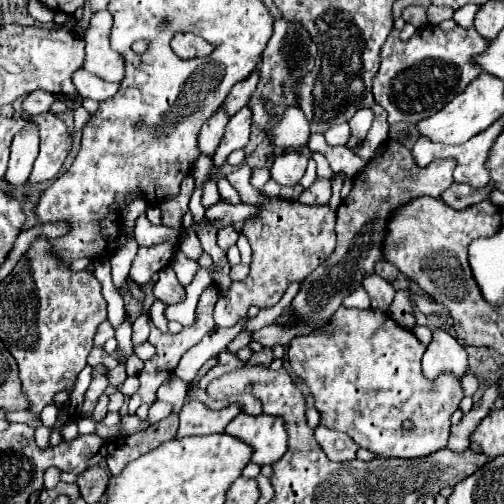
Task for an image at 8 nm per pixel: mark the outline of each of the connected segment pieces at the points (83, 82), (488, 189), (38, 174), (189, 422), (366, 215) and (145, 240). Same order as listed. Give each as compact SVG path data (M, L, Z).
M84 68L74 72L72 82L78 88L80 96L92 98L92 100L98 100L98 102L104 102L104 100L116 96L116 92L120 88L120 84L112 84L112 82L100 80L98 76L92 76L92 72L84 72Z
M454 182L440 198L452 208L468 208L470 204L486 200L494 190L496 190L496 186L492 182L486 184L484 188L468 188L468 184Z
M52 112L32 116L32 120L40 126L40 154L30 174L30 182L46 182L58 176L70 152L72 138L66 124Z
M188 400L180 410L178 436L200 436L224 432L228 422L240 414L240 404L228 404L222 410L212 410L198 400Z
M386 140L376 152L376 156L370 160L366 170L354 176L354 188L350 196L340 204L336 212L336 234L338 234L336 250L332 252L332 256L328 256L328 260L324 260L324 264L320 264L300 284L300 292L290 304L292 312L296 312L296 316L302 316L300 318L302 322L292 324L292 328L280 328L280 322L274 322L254 332L252 340L260 342L262 346L274 346L274 344L288 346L294 336L310 334L322 324L326 324L330 316L342 306L342 300L352 292L356 292L362 286L362 280L374 274L376 262L384 258L382 246L384 246L384 238L388 232L386 226L392 218L392 212L420 196L438 198L454 182L452 180L454 166L456 166L456 160L454 162L434 160L432 164L428 164L428 168L420 168L406 146L394 140Z
M140 214L136 218L136 226L134 226L134 236L138 246L152 246L152 244L160 244L160 242L172 242L176 244L178 238L180 242L186 238L186 230L182 228L164 228L164 226L152 226L146 218L146 214Z

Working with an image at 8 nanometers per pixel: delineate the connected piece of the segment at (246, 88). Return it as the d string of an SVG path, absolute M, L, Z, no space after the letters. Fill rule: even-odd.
M254 72L254 74L248 76L246 80L242 80L242 82L238 82L238 84L232 86L230 94L226 96L226 100L224 100L224 104L222 104L226 116L234 116L242 106L248 104L250 96L252 96L252 92L254 92L254 88L256 88L256 84L258 84L258 72Z

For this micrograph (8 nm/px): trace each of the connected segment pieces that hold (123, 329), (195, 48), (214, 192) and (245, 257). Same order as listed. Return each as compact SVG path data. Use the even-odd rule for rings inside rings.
M126 320L120 328L116 328L116 340L118 340L118 364L124 364L132 356L132 326Z
M178 33L170 42L174 53L182 59L206 57L212 53L214 47L199 36L192 33Z
M206 180L204 184L204 194L202 194L202 204L204 208L212 206L214 202L218 202L220 196L218 196L218 188L216 188L216 182L214 180Z
M241 233L236 243L240 254L241 261L250 264L252 261L252 251L247 238Z

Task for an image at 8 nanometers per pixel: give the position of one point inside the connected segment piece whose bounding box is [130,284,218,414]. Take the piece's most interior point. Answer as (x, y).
(169, 347)

